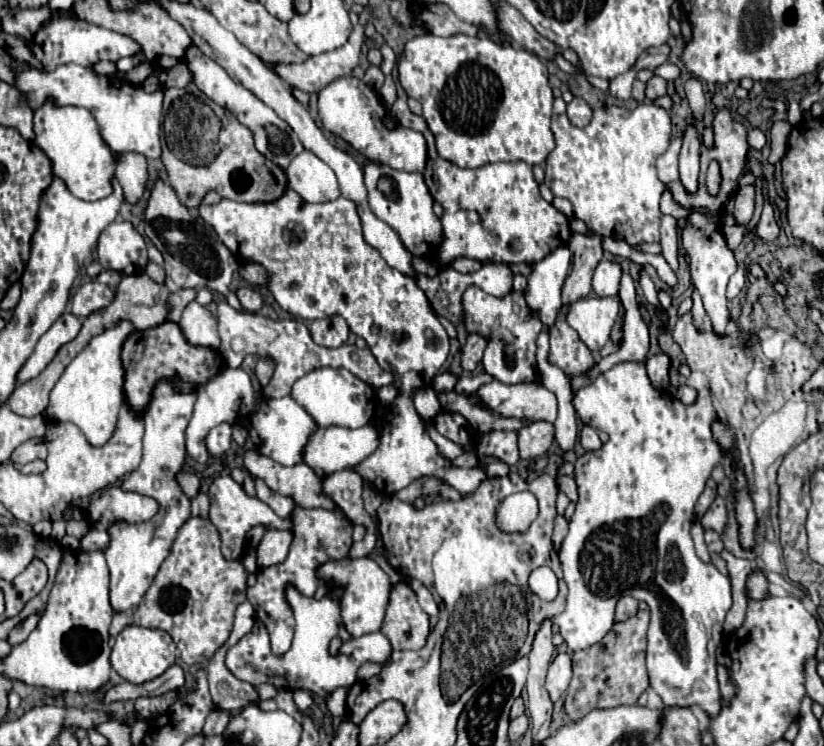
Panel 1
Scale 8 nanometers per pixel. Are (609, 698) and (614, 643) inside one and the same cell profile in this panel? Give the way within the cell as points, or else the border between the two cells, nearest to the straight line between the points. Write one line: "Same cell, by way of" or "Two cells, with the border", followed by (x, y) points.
Same cell, by way of (610, 692)

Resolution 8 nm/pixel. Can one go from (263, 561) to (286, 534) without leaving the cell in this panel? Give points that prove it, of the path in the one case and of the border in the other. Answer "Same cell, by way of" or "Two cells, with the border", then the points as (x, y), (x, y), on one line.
Same cell, by way of (266, 549)

